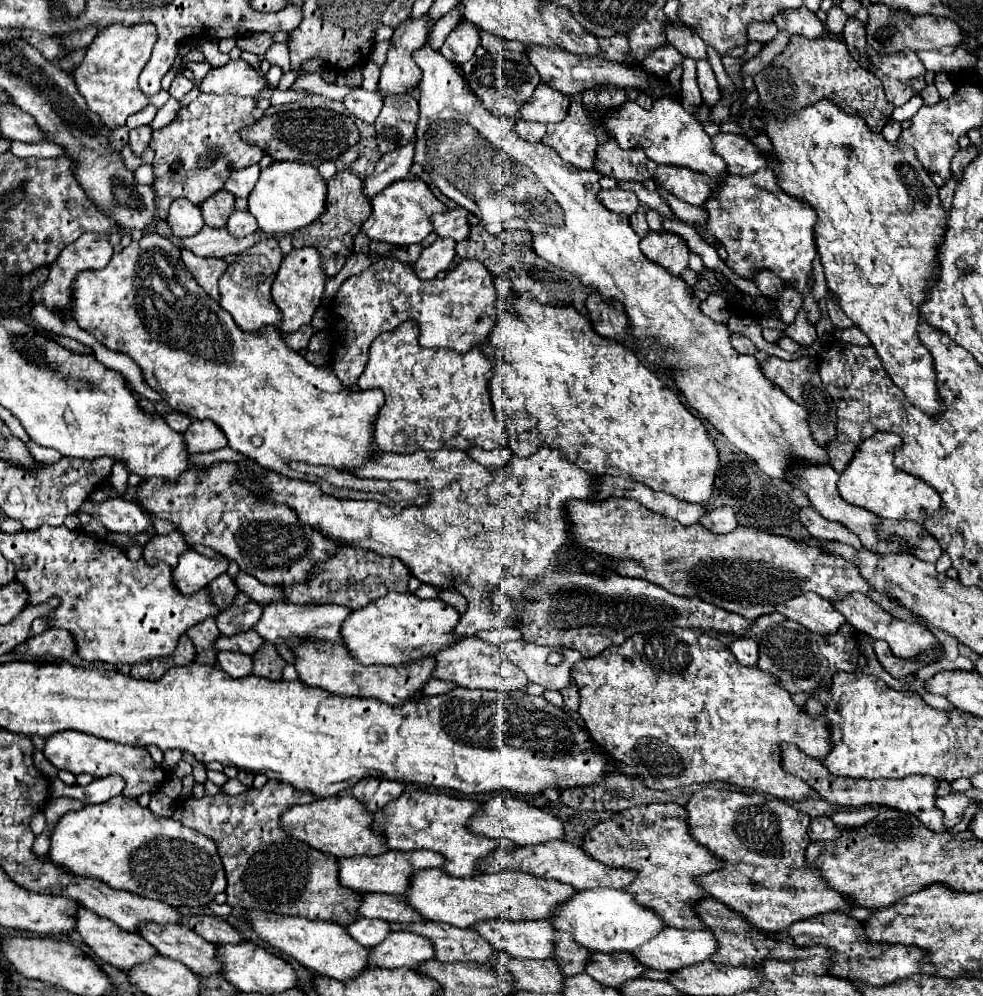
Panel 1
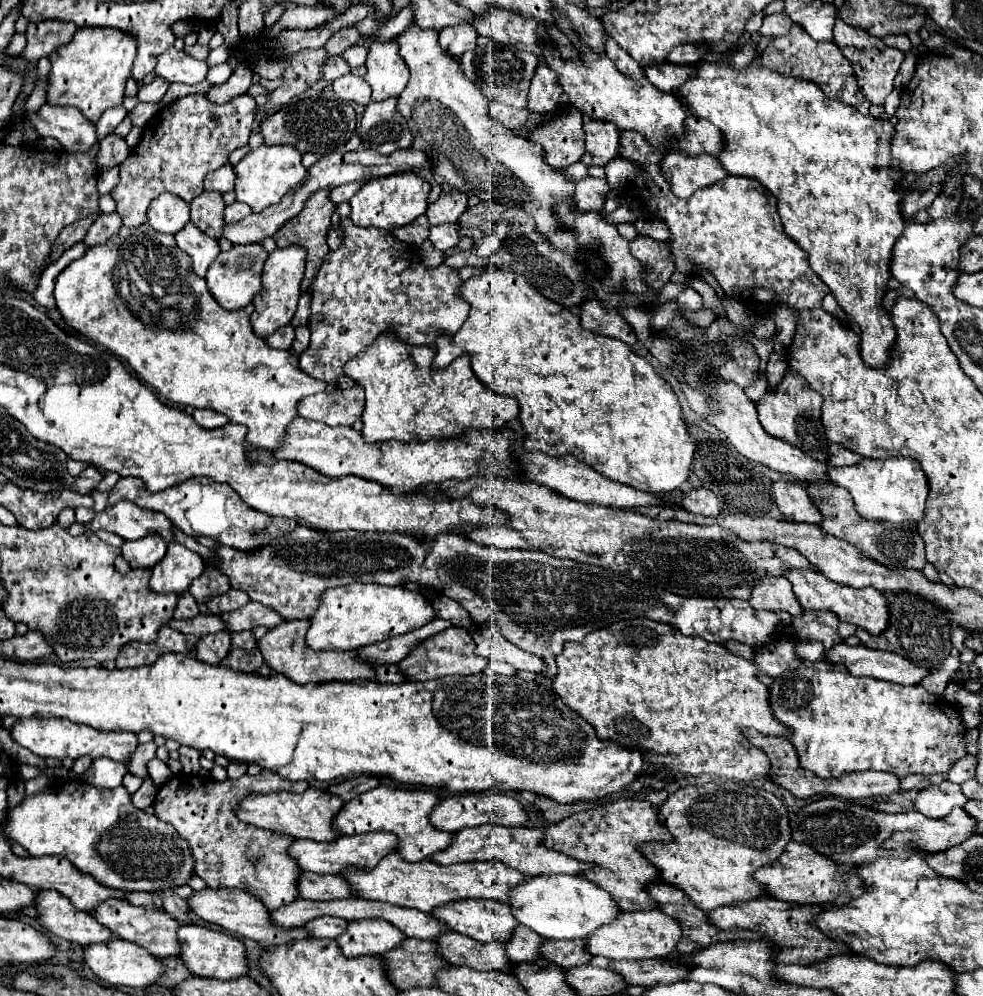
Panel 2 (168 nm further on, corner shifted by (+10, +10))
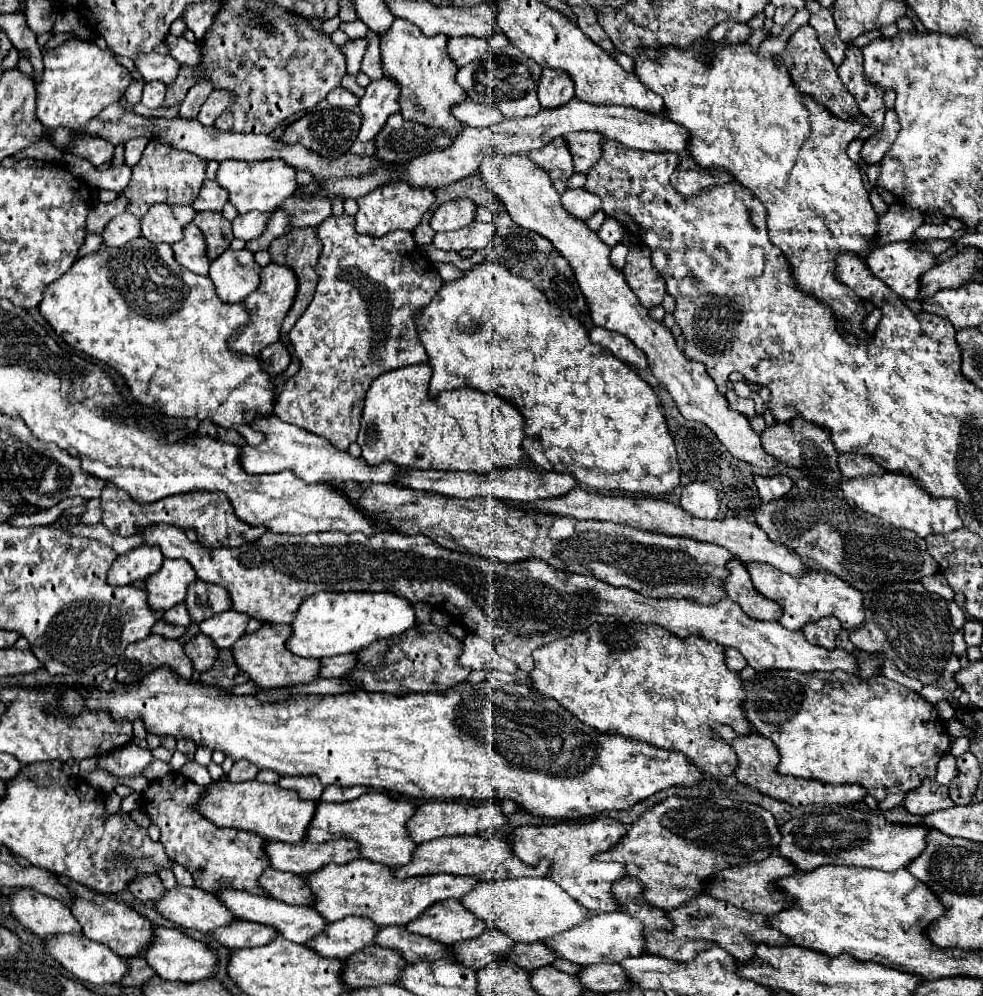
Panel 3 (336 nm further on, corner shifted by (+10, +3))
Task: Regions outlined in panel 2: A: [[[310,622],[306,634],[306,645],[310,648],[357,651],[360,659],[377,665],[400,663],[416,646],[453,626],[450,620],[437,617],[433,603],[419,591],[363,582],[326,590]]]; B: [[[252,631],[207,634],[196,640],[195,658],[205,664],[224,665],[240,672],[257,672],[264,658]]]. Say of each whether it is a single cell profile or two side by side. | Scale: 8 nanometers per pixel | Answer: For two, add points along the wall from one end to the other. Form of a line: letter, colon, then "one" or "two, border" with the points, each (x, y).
A: two, border (436, 616), (431, 621), (409, 632), (365, 645), (356, 650)
B: two, border (231, 633), (231, 648), (221, 660), (221, 664)

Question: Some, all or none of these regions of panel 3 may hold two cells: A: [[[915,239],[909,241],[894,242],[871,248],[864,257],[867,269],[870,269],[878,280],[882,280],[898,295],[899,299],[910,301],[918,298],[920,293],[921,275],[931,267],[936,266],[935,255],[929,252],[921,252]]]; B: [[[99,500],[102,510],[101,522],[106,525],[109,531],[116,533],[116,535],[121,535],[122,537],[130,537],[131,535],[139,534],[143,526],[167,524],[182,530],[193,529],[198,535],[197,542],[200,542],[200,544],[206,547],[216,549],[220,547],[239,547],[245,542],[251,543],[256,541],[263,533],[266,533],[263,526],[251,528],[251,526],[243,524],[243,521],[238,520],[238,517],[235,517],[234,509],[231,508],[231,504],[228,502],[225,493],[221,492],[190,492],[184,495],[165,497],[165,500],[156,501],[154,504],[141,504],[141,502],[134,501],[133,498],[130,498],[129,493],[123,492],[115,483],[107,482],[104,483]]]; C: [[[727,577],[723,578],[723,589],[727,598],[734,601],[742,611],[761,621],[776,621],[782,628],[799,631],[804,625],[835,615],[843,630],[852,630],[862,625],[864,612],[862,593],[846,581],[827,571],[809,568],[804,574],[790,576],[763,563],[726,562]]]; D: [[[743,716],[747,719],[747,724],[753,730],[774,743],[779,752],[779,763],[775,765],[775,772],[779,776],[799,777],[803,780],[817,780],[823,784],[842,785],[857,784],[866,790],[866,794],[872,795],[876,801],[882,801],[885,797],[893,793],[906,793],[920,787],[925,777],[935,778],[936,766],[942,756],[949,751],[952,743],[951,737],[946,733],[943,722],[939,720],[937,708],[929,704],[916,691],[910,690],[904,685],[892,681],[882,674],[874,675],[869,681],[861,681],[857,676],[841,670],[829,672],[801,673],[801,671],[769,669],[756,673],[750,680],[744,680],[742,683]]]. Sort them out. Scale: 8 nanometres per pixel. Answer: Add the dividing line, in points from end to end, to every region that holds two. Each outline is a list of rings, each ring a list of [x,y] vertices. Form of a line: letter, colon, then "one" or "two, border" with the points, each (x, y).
A: one
B: one
C: two, border (745, 564), (750, 583), (762, 595), (774, 600), (780, 608), (777, 621)
D: one

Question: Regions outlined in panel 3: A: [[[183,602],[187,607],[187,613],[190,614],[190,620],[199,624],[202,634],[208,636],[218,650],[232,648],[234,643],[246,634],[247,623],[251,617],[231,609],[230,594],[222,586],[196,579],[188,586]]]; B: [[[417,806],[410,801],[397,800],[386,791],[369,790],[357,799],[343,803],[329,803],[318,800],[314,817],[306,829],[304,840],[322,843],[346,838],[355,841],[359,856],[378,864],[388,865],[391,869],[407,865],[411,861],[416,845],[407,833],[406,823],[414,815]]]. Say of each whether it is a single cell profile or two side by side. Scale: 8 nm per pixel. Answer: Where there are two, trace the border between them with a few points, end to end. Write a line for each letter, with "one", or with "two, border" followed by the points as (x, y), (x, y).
A: two, border (230, 609), (205, 618), (199, 624)
B: one

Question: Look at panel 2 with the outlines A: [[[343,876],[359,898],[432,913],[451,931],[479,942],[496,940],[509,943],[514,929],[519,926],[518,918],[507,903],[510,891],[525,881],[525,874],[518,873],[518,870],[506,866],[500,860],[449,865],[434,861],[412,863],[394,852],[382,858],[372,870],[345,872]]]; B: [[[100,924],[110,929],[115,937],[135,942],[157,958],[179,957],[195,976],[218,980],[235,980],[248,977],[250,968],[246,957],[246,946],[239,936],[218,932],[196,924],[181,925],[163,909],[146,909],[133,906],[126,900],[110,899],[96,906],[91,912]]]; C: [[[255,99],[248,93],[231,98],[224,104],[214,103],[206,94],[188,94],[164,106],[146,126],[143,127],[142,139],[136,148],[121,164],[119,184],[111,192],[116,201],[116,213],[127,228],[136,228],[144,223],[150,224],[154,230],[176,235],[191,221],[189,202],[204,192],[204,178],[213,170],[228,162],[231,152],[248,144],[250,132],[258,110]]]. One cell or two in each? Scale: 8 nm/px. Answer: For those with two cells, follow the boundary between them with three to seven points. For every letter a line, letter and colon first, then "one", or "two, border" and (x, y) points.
A: two, border (506, 903), (488, 898), (458, 899), (439, 905), (430, 912)
B: two, border (181, 925), (176, 934), (181, 946), (179, 957)
C: two, border (188, 203), (174, 193), (169, 191), (163, 192), (149, 205), (146, 213), (147, 222)

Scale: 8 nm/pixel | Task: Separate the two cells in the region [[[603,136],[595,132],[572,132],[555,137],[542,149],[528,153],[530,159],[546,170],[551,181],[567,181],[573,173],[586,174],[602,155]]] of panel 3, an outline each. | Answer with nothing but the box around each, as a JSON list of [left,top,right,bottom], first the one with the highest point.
[[563,132,603,174],[527,137,573,181]]

